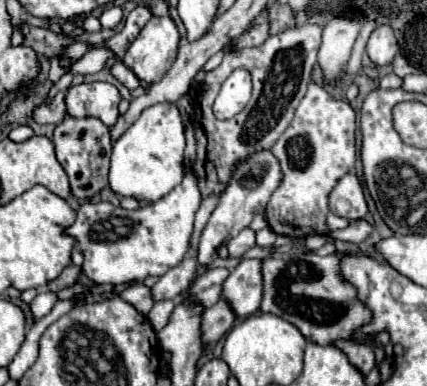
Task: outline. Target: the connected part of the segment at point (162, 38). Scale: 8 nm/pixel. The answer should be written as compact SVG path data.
M152 16L138 38L130 44L124 64L144 82L154 84L164 78L178 56L180 32L170 16Z

